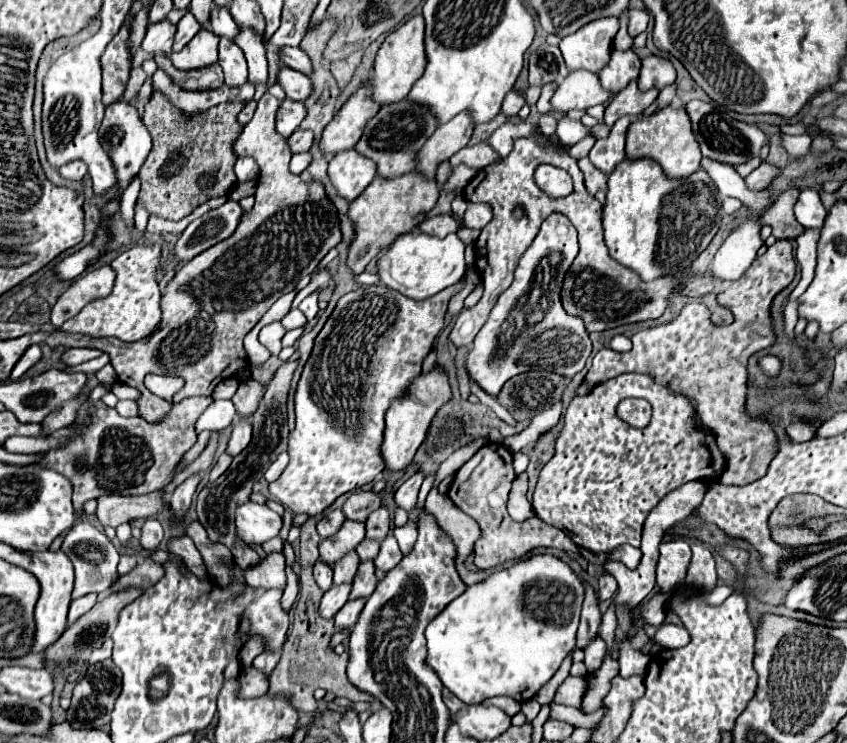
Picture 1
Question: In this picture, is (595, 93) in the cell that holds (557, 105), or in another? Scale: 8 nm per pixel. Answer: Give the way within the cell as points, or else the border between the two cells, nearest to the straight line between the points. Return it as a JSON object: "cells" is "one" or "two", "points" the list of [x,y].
{"cells":"one","points":[[576,88]]}

